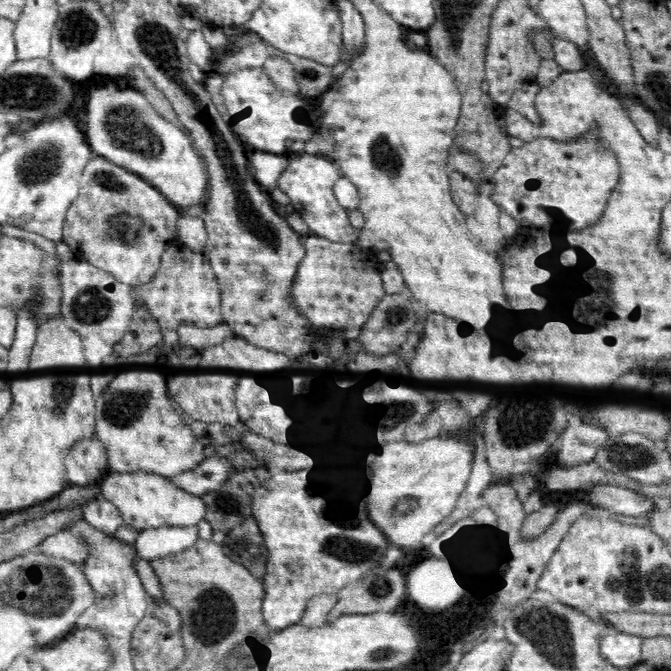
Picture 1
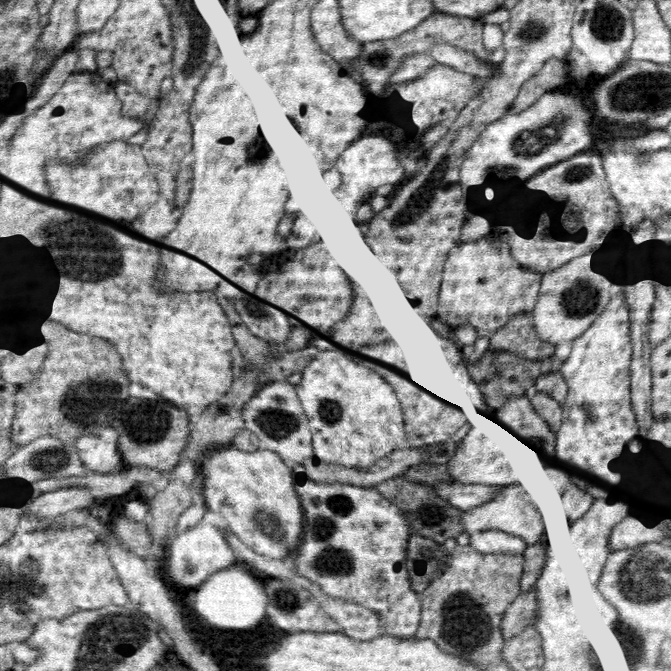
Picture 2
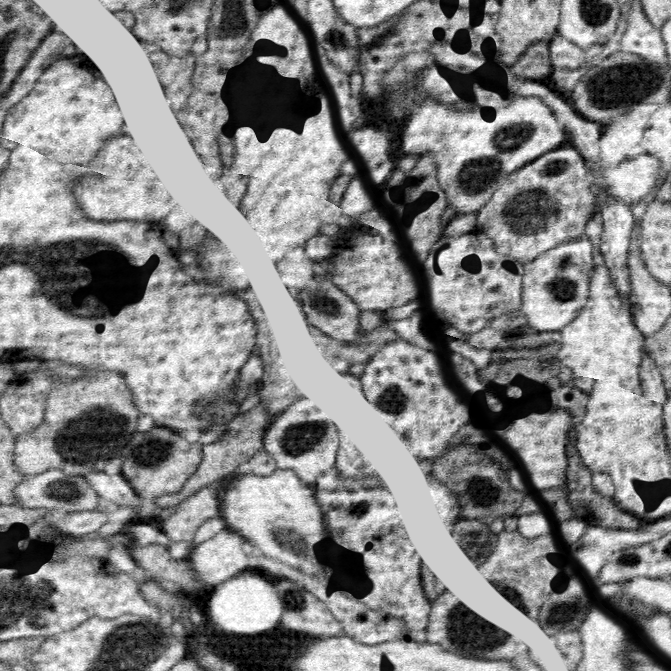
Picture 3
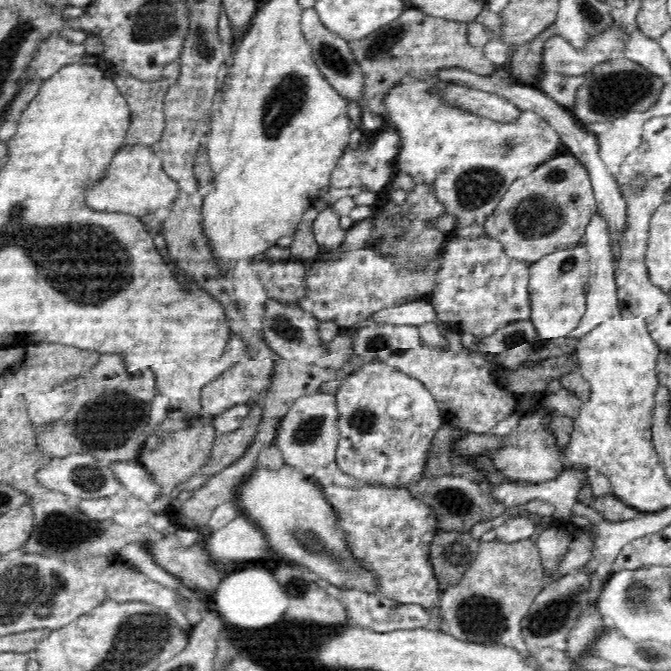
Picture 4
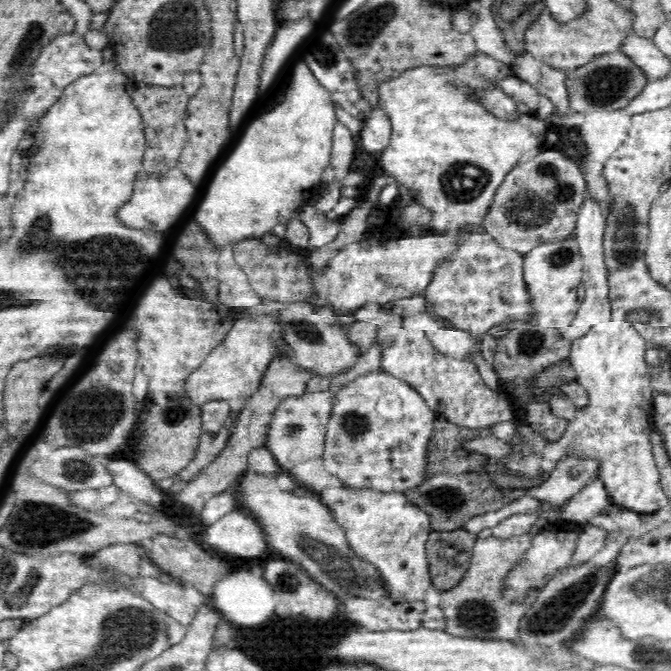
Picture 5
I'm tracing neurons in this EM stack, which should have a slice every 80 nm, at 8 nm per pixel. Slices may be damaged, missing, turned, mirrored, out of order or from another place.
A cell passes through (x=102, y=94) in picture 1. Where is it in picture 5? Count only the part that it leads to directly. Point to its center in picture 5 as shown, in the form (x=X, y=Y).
(x=446, y=149)

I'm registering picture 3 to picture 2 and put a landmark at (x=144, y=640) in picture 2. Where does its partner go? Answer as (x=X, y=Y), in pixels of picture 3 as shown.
(x=160, y=647)

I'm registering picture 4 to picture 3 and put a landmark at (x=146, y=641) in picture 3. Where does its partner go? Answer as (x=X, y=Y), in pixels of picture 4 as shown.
(x=153, y=631)

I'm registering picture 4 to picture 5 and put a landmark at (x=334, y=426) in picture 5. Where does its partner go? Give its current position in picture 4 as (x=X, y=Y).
(x=345, y=430)

